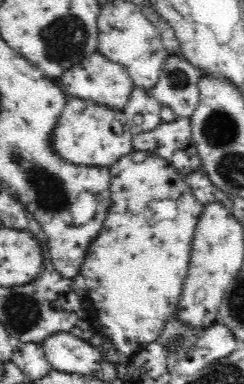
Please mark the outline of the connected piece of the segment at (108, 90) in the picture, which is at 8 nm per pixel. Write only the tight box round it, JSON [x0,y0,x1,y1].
[58,52,135,112]

